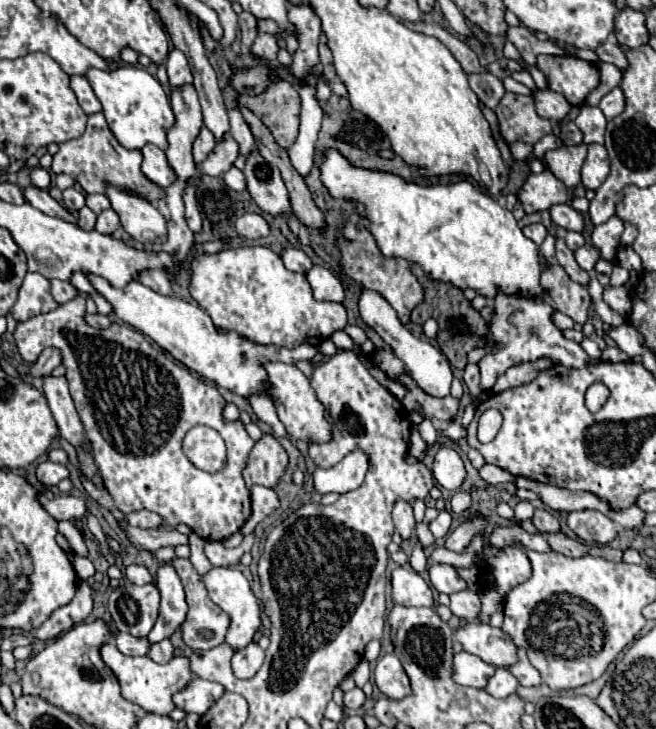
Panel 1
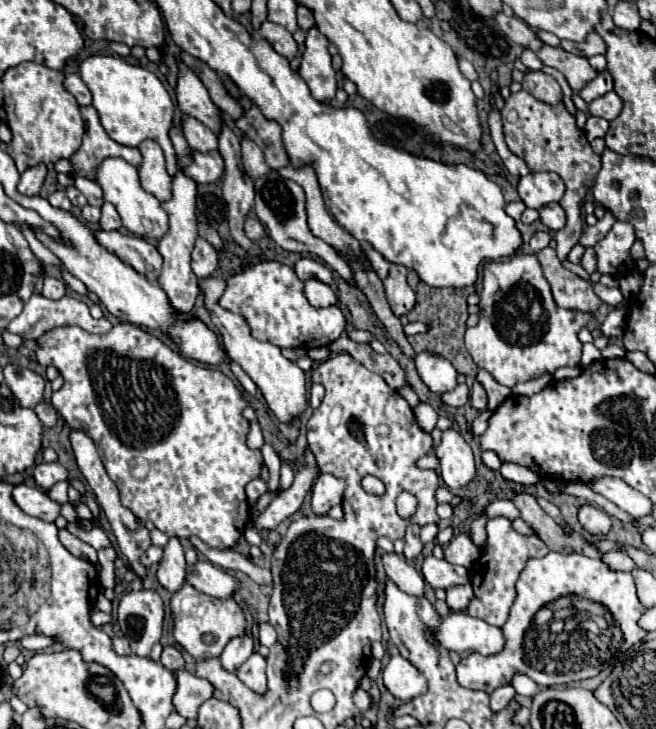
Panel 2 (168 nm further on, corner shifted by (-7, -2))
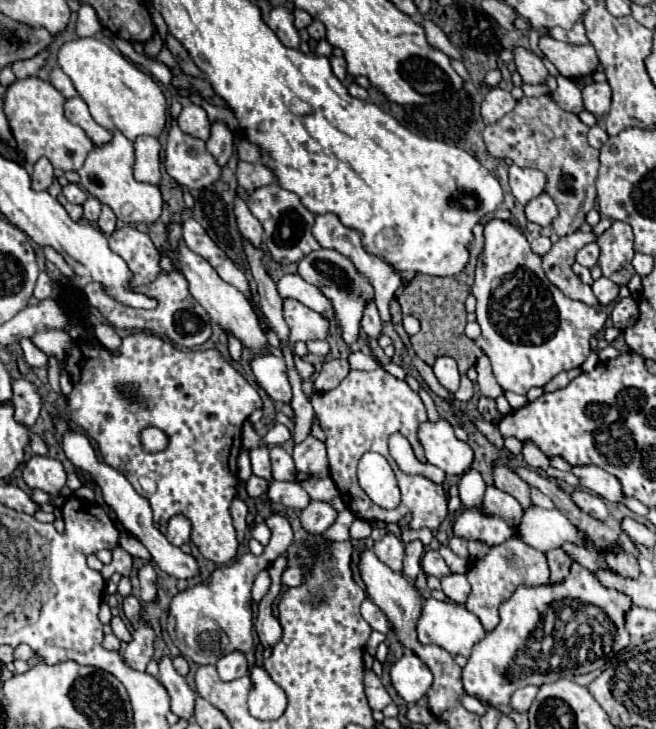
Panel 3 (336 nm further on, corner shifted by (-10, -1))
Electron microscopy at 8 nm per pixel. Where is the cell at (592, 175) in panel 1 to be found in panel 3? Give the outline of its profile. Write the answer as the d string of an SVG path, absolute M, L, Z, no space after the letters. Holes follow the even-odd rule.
M600 126L590 128L590 132L588 132L588 144L590 146L602 146L606 140L608 140L608 134L604 128L600 128Z

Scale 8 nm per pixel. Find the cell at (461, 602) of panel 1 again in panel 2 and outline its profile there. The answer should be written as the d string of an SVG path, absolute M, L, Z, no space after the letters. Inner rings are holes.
M471 585L451 587L447 589L447 605L451 607L451 611L465 611L471 601L471 595L473 595Z

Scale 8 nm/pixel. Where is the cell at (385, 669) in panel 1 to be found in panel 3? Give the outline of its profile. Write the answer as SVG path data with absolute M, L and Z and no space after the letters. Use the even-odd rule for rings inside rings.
M404 654L390 670L396 692L408 702L416 704L432 686L432 672L416 654Z

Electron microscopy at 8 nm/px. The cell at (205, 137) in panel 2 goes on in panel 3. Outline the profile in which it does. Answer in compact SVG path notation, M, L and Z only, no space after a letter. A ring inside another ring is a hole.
M184 104L186 108L182 108L182 114L178 118L180 122L180 130L194 136L194 138L200 138L200 140L208 140L210 136L210 120L204 112L202 106L198 104Z

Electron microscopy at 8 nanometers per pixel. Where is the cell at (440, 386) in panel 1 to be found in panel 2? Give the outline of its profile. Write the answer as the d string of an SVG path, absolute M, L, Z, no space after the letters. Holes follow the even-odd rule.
M421 351L415 355L415 369L423 383L437 395L453 391L457 387L457 371L449 359Z

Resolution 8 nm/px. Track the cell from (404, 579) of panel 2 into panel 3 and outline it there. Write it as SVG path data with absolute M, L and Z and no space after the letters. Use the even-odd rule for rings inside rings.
M386 530L386 534L382 536L382 540L374 542L374 554L386 564L390 566L394 572L402 572L402 560L404 560L404 544L402 540Z

